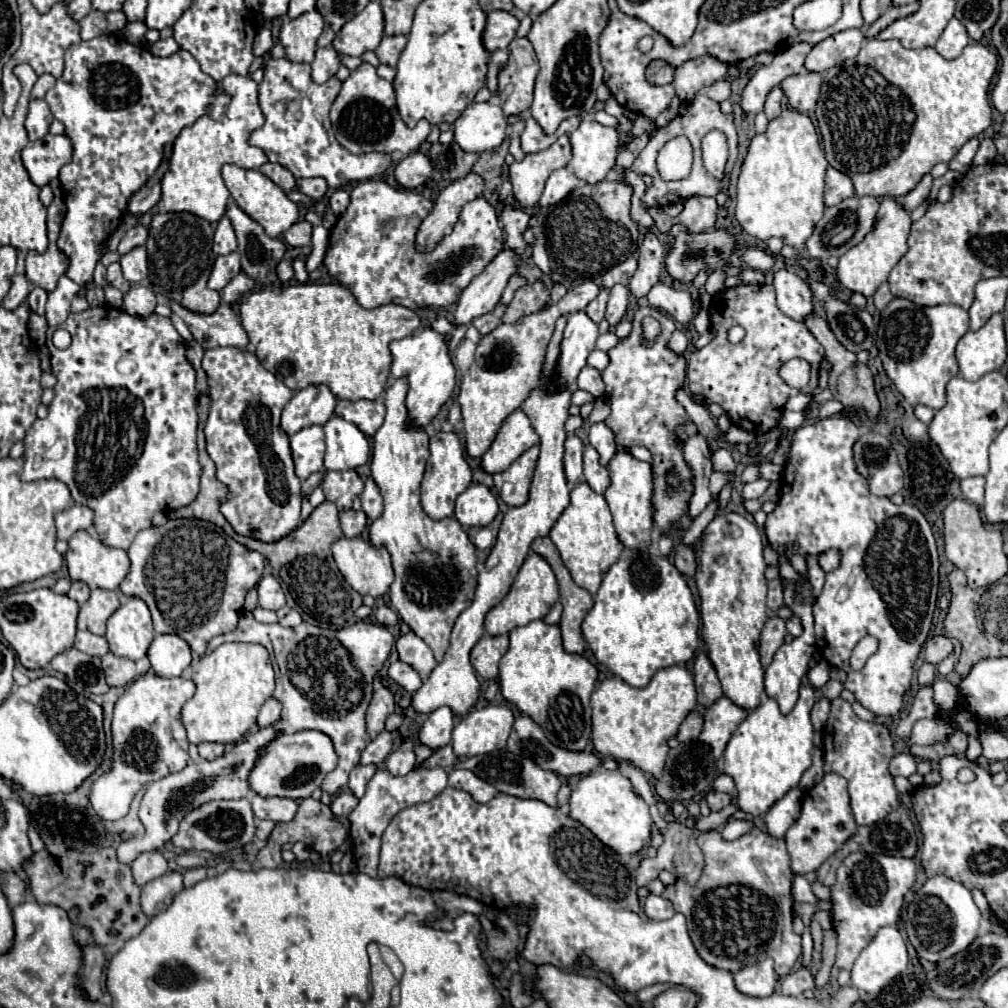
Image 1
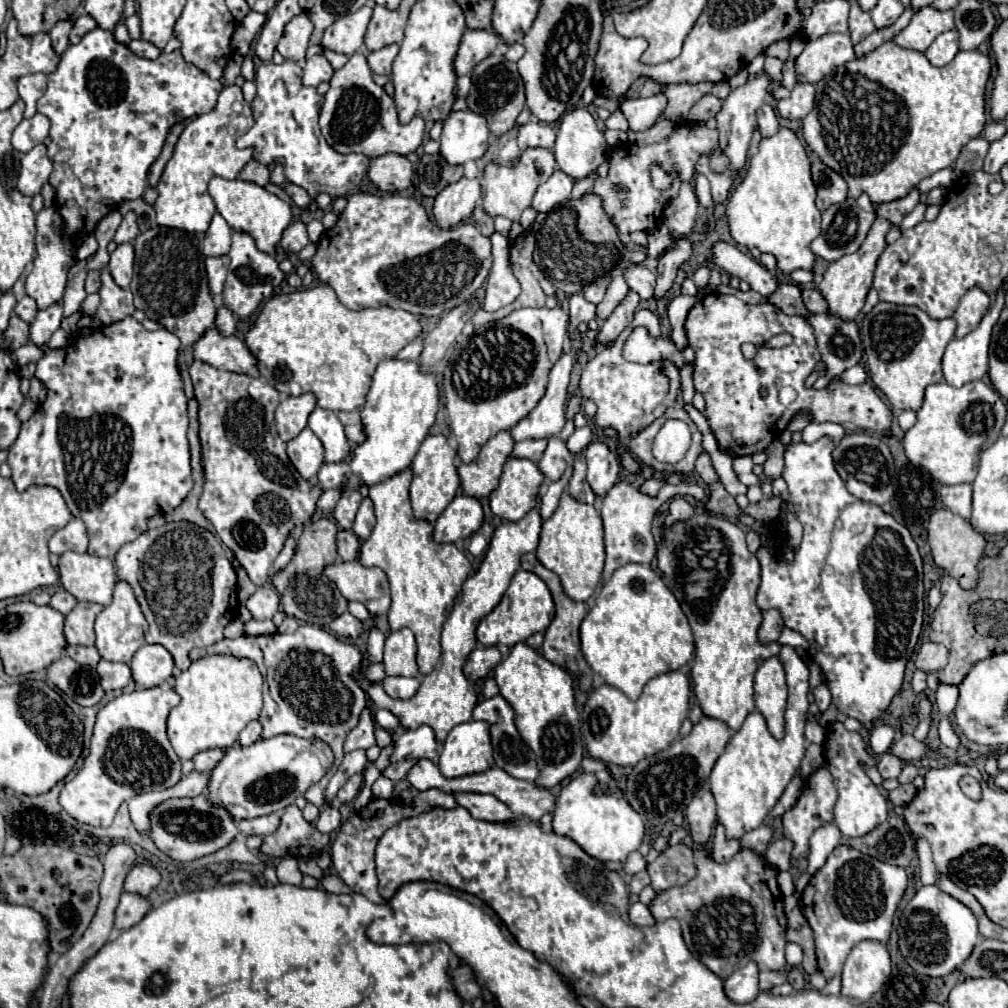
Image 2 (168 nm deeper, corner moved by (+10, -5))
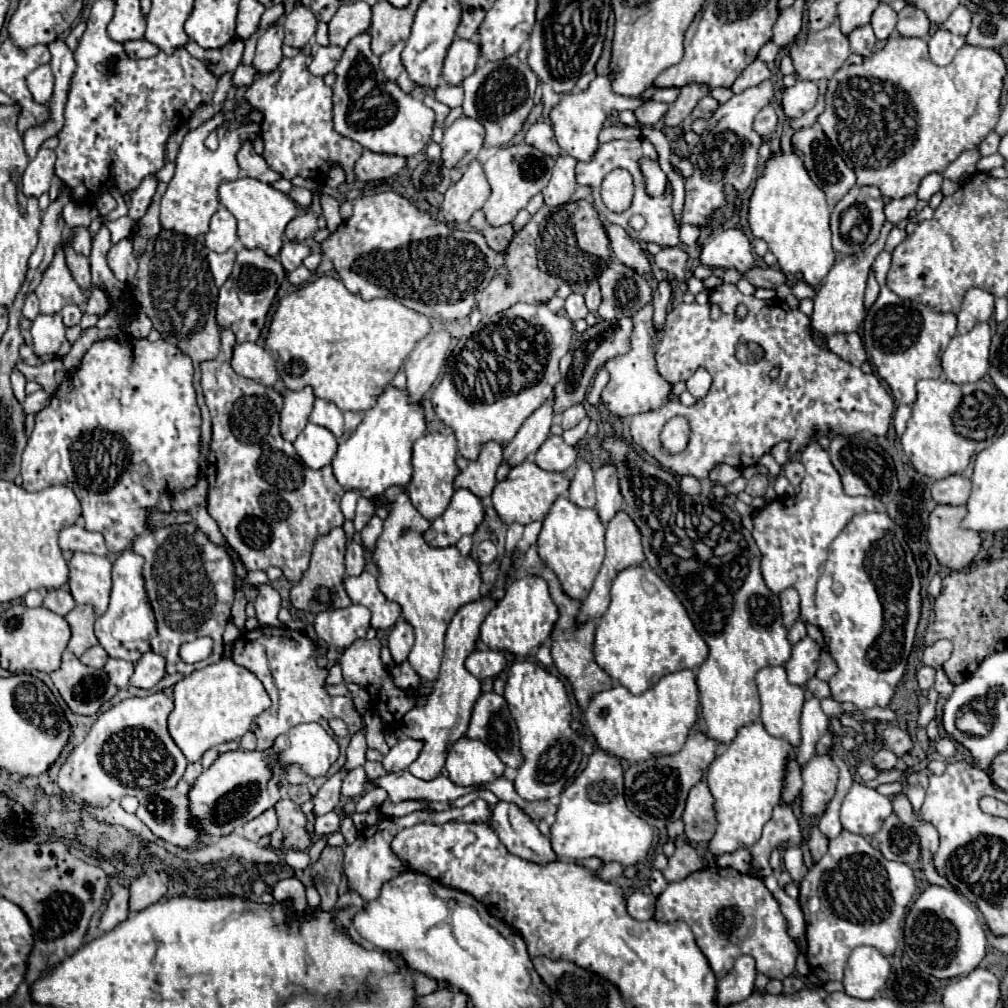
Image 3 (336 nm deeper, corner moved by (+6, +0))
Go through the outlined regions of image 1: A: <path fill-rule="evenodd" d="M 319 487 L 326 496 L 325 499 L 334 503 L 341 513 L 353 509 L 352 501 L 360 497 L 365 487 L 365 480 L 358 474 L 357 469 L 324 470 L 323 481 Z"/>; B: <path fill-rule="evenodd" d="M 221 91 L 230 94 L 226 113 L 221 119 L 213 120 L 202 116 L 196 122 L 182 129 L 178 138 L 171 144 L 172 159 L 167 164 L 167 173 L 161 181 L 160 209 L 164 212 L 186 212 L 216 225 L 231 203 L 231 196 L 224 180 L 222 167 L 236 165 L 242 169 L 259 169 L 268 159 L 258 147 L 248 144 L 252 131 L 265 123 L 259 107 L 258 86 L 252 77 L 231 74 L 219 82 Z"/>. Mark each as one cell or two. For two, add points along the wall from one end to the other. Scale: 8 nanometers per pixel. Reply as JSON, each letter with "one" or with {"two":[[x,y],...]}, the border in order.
{"A":"one","B":"one"}

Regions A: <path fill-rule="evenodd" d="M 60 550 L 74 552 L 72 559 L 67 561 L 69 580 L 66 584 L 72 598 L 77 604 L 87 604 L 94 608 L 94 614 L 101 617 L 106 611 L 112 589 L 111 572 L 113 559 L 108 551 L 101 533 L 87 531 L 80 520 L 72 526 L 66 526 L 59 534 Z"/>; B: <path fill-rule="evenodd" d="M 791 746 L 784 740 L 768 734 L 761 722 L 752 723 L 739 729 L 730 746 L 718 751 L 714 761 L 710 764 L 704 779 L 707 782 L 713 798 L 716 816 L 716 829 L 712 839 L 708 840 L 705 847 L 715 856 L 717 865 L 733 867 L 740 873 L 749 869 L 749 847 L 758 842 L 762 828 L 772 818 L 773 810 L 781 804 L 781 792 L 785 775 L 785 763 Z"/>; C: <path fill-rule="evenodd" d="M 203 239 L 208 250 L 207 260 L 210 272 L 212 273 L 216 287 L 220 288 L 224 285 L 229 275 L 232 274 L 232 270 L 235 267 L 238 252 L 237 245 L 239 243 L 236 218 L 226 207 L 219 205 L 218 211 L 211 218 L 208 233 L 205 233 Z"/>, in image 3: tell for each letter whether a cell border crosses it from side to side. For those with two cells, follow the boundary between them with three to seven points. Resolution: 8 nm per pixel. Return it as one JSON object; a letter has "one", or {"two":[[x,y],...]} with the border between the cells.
{"A":{"two":[[74,552],[91,552],[111,558]]},"B":{"two":[[748,848],[741,847],[734,852],[715,856]]},"C":{"two":[[236,247],[230,247],[223,252],[208,251]]}}

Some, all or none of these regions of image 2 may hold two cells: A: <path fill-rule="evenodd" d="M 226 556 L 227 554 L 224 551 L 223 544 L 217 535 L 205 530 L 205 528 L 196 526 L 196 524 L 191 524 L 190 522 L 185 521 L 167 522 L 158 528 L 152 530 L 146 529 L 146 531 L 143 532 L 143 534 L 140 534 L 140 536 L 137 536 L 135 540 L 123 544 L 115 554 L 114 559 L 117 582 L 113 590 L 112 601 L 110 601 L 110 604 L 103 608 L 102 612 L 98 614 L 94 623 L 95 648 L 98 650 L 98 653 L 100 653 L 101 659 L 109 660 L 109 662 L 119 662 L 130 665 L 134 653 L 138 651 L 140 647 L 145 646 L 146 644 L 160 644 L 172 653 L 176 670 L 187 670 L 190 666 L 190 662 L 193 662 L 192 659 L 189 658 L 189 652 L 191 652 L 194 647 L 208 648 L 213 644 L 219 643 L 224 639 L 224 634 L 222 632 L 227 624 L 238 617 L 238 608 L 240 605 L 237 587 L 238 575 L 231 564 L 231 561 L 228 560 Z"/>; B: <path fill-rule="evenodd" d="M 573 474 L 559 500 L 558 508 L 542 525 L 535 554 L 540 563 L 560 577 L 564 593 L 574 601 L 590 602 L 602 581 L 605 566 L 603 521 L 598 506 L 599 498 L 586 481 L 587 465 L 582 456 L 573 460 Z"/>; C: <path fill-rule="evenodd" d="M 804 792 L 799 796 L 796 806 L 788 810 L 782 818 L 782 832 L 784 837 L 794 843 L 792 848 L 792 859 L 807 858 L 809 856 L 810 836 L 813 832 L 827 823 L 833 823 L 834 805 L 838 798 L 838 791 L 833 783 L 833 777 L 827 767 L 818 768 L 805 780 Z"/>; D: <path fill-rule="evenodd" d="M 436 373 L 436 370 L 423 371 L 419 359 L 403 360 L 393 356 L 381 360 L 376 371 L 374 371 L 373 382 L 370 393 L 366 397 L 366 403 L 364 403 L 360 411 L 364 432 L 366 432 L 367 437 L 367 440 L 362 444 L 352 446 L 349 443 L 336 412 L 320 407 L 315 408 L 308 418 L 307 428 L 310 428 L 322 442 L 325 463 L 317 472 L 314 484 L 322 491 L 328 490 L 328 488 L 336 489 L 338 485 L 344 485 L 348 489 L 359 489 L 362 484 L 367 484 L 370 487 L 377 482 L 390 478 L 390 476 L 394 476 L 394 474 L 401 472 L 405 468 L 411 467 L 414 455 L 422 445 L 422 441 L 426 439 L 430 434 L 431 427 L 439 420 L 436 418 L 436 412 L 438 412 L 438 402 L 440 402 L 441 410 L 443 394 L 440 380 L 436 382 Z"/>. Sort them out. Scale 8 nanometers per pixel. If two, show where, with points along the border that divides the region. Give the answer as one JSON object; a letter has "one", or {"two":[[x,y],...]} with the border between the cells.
{"A":{"two":[[117,581],[125,582],[133,592],[147,622],[144,634],[147,643]]},"B":{"two":[[568,488],[569,493],[579,501],[595,505]]},"C":"one","D":{"two":[[354,446],[347,458],[339,462],[325,463]]}}

